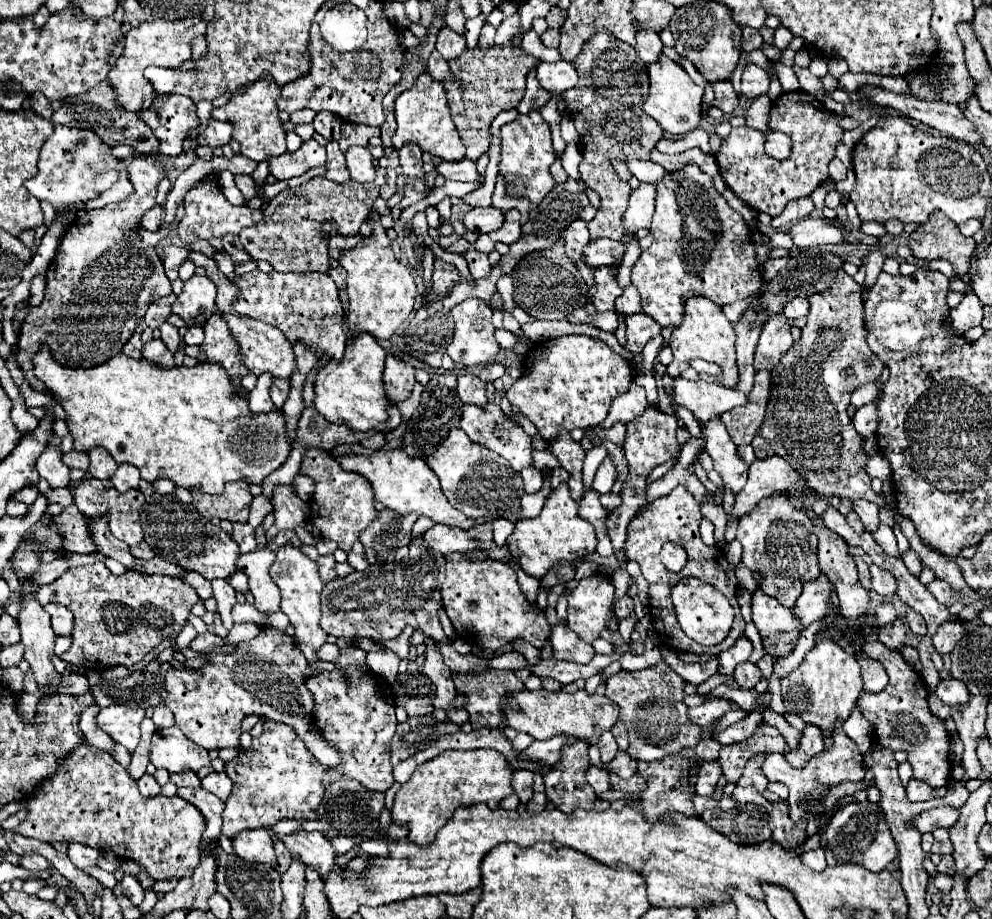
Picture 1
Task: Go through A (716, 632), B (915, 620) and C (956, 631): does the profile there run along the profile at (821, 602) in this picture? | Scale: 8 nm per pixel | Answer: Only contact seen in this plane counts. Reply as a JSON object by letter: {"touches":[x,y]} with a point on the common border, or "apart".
{"A":"apart","B":"apart","C":"apart"}

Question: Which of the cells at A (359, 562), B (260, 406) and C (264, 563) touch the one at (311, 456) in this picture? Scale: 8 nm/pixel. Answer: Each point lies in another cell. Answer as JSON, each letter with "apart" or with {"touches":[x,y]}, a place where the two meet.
{"A":{"touches":[352,544]},"B":"apart","C":"apart"}

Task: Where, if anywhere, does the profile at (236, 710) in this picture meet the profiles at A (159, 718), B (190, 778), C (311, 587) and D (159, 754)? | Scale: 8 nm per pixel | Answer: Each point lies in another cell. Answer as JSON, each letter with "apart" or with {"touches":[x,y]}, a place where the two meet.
{"A":{"touches":[171,712]},"B":"apart","C":{"touches":[301,650]},"D":{"touches":[189,738]}}

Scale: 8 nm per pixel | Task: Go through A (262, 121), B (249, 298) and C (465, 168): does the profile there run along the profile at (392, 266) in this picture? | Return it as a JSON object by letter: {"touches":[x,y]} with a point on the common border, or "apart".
{"A":"apart","B":{"touches":[345,321]},"C":"apart"}

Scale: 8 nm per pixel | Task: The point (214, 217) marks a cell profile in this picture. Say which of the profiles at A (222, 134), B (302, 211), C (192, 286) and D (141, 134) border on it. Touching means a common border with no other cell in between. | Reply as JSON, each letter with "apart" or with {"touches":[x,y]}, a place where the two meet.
{"A":"apart","B":{"touches":[254,224]},"C":"apart","D":"apart"}

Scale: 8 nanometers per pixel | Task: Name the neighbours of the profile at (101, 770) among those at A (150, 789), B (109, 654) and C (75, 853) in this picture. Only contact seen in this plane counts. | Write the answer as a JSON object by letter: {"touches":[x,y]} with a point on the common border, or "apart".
{"A":{"touches":[142,794]},"B":"apart","C":{"touches":[85,845]}}

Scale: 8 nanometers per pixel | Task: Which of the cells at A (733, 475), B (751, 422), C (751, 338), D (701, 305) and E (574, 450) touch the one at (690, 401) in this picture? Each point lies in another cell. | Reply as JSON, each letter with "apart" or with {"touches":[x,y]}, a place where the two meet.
{"A":{"touches":[709,418]},"B":{"touches":[735,406]},"C":{"touches":[741,392]},"D":{"touches":[715,365]},"E":"apart"}

